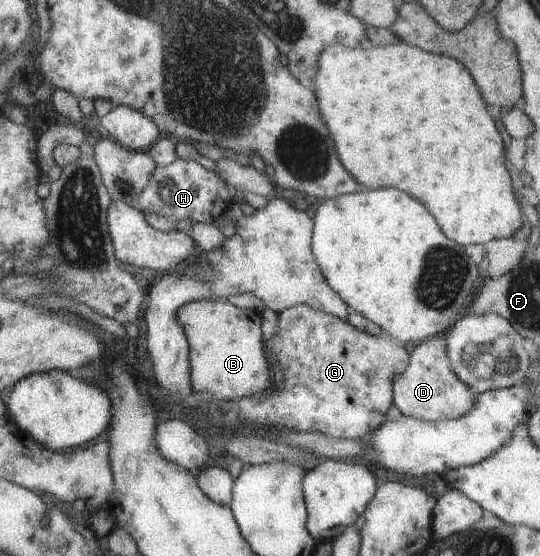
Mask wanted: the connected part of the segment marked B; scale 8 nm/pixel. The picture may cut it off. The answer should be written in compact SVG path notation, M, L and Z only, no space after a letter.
M209 298L199 301L192 301L191 303L185 304L178 313L178 321L184 327L188 342L190 345L190 362L192 365L192 384L194 385L194 391L196 392L209 392L212 393L217 399L223 399L223 401L231 402L237 398L243 396L257 396L270 389L273 381L272 366L267 362L265 357L265 351L263 349L263 341L261 341L261 327L255 325L255 321L243 311L243 308L229 303L226 299L218 298L218 300L212 301Z

